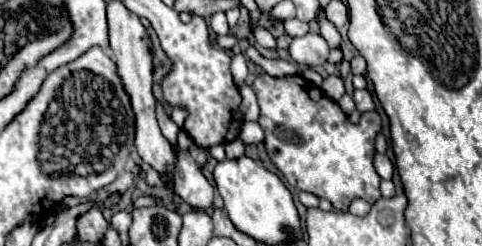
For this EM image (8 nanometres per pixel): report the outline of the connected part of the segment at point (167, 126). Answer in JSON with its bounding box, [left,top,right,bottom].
[155,102,179,144]

